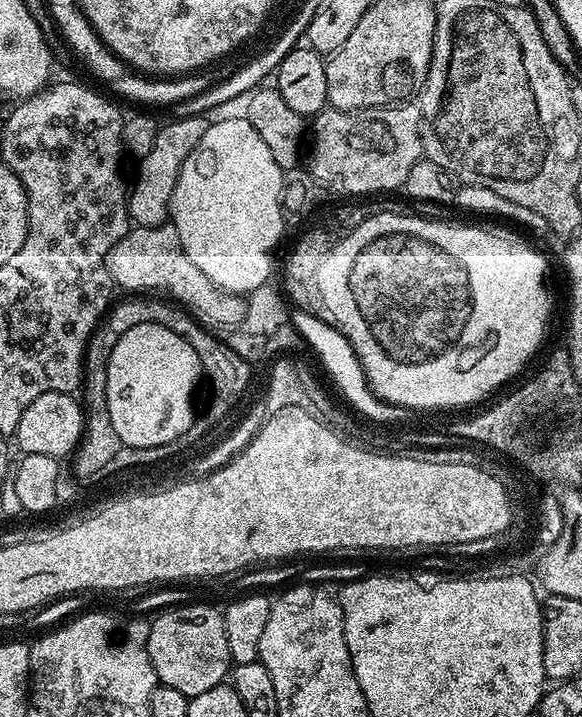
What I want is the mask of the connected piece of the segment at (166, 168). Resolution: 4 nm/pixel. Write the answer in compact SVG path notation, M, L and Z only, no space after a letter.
M207 115L169 119L169 124L157 131L154 146L150 146L150 154L139 157L136 168L136 181L131 181L127 189L128 219L133 225L141 228L157 228L169 219L172 207L174 186L178 182L178 174L182 162L194 150L194 146L206 134L210 123Z

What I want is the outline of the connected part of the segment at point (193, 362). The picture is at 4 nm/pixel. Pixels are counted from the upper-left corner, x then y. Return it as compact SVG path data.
M143 324L133 326L118 338L118 346L110 354L110 362L106 370L106 402L110 412L110 423L121 439L123 447L147 450L174 442L190 430L192 421L196 419L197 409L192 409L196 400L196 387L202 384L202 369L198 354L194 354L194 346L186 342L176 333L175 328L167 328L161 324Z

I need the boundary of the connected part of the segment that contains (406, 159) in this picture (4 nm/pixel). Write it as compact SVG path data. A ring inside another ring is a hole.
M401 102L382 108L355 108L339 112L325 107L310 124L312 153L308 172L320 184L336 192L349 192L349 197L364 198L367 192L399 189L410 174L410 166L420 159L424 147L420 141L420 110L415 103Z

